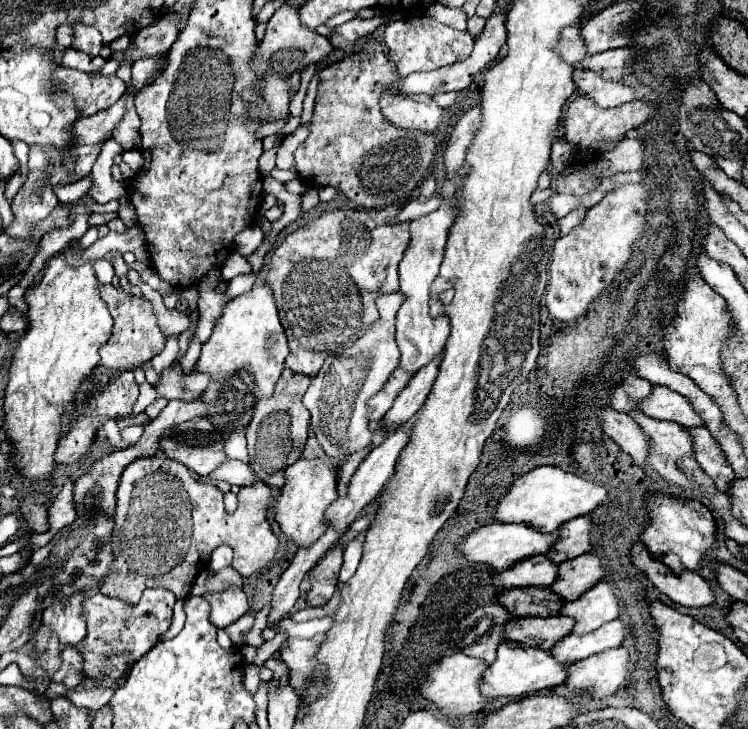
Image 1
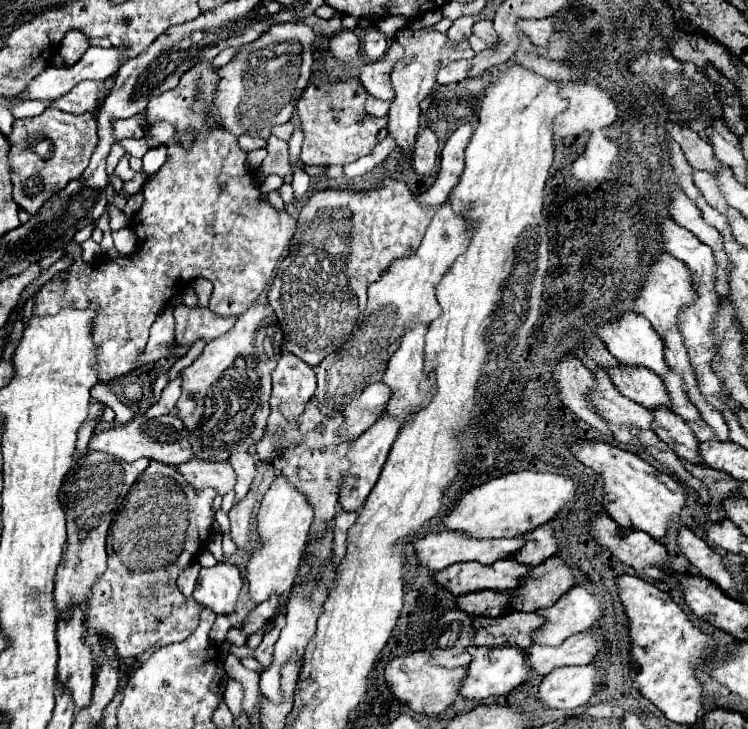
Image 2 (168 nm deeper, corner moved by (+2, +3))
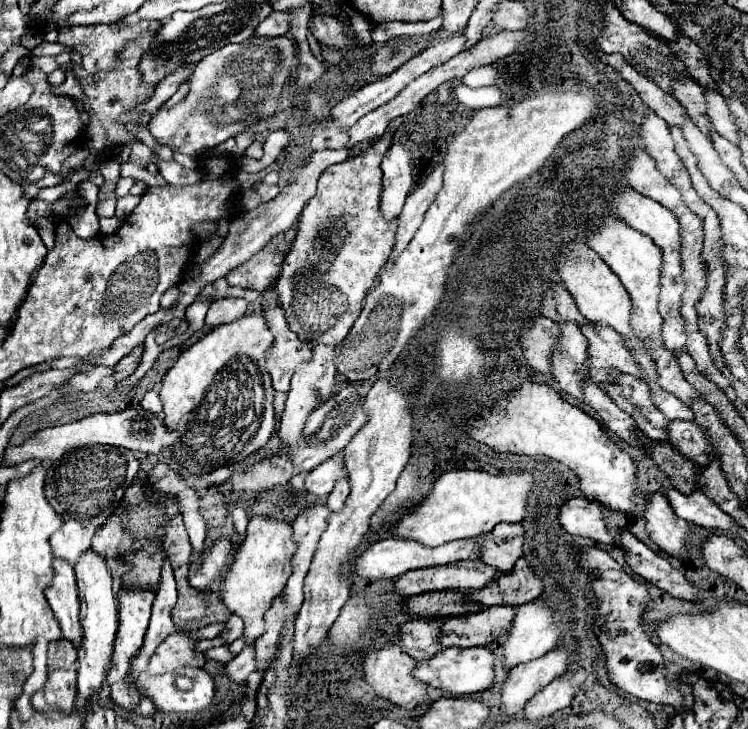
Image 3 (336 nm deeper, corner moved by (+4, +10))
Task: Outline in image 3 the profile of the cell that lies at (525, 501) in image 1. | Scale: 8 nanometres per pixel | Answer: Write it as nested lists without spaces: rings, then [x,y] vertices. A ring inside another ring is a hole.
[[[449,471],[443,473],[429,497],[411,513],[401,515],[395,527],[397,537],[415,539],[435,547],[455,539],[469,539],[489,533],[497,523],[523,521],[527,517],[527,501],[533,493],[535,479],[529,471],[489,475],[485,471]]]

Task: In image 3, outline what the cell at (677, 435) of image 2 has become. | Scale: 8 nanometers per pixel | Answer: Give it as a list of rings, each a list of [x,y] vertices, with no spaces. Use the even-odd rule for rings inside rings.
[[[619,377],[617,385],[603,385],[609,397],[639,423],[639,429],[653,441],[669,441],[667,427],[669,419],[653,405],[651,389],[643,381],[635,381],[633,377]]]

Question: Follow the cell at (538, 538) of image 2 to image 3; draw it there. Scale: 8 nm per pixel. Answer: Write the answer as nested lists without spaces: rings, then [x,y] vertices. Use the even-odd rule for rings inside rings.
[[[503,523],[479,539],[483,541],[481,559],[499,571],[509,571],[523,555],[525,527],[521,523]]]

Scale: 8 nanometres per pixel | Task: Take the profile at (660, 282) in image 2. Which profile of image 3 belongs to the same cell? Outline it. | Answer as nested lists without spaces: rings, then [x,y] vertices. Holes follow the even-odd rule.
[[[605,217],[599,223],[597,223],[597,219],[593,219],[593,223],[595,225],[589,231],[587,243],[593,251],[599,253],[599,257],[611,267],[611,271],[615,271],[615,275],[621,279],[623,287],[627,289],[627,293],[633,301],[631,325],[633,325],[635,333],[641,337],[641,341],[647,345],[647,351],[651,353],[651,357],[655,357],[657,373],[659,373],[659,385],[663,389],[671,391],[675,397],[679,397],[689,407],[697,399],[705,401],[705,397],[685,381],[679,363],[675,361],[675,357],[663,345],[663,337],[661,337],[663,317],[659,315],[659,309],[657,309],[659,307],[659,291],[661,291],[661,271],[663,271],[661,249],[651,241],[651,237],[631,229],[629,225],[625,225],[623,221],[619,221],[615,217]]]

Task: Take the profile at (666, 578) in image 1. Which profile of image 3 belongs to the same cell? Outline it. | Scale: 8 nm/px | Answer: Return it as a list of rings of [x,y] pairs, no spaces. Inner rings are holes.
[[[585,497],[581,499],[569,499],[561,507],[559,523],[563,529],[571,535],[591,537],[599,543],[613,543],[613,537],[609,535],[605,517],[603,517],[603,505],[597,501],[589,501]]]

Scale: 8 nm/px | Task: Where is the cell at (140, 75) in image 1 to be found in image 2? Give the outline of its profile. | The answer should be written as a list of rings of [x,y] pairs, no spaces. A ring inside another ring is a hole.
[[[47,108],[39,116],[15,120],[11,136],[7,136],[7,142],[13,198],[23,210],[35,214],[53,194],[63,190],[69,180],[81,178],[89,164],[89,156],[95,148],[91,144],[97,142],[97,124],[93,120],[93,114],[89,112],[77,116],[59,108]],[[49,140],[53,144],[53,152],[49,150]],[[81,142],[85,146],[81,146]]]

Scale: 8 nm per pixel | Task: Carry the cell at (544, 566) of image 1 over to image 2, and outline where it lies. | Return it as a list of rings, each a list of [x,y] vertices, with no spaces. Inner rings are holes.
[[[497,560],[489,566],[479,562],[461,562],[443,568],[435,574],[433,582],[453,596],[461,596],[475,590],[497,590],[507,592],[519,586],[519,578],[529,572],[527,566],[509,560]]]

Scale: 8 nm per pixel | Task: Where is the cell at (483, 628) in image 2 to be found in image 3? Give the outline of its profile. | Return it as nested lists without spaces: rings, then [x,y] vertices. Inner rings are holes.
[[[485,607],[481,613],[449,617],[443,625],[443,647],[485,647],[511,629],[515,607]]]

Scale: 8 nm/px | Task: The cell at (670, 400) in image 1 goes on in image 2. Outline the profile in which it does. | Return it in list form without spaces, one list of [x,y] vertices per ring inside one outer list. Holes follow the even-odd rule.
[[[621,364],[617,368],[609,368],[607,372],[615,388],[629,400],[649,410],[657,406],[669,406],[669,396],[665,392],[661,378],[649,372],[647,368],[633,368],[633,366]]]

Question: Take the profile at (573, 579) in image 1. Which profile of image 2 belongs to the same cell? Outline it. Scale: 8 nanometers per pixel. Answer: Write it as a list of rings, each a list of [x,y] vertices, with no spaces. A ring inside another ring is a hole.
[[[551,556],[549,560],[533,566],[531,572],[521,578],[519,588],[507,592],[511,596],[509,604],[519,612],[535,612],[539,608],[553,606],[571,586],[575,586],[571,568],[559,556]]]

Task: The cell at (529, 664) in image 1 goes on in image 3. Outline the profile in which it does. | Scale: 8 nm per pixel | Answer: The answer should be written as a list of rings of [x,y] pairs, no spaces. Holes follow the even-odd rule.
[[[449,647],[449,649],[443,649],[433,659],[419,661],[419,665],[415,669],[415,679],[423,681],[431,687],[449,691],[453,695],[469,695],[469,693],[485,691],[495,681],[495,651],[489,647],[469,647],[469,649]]]

